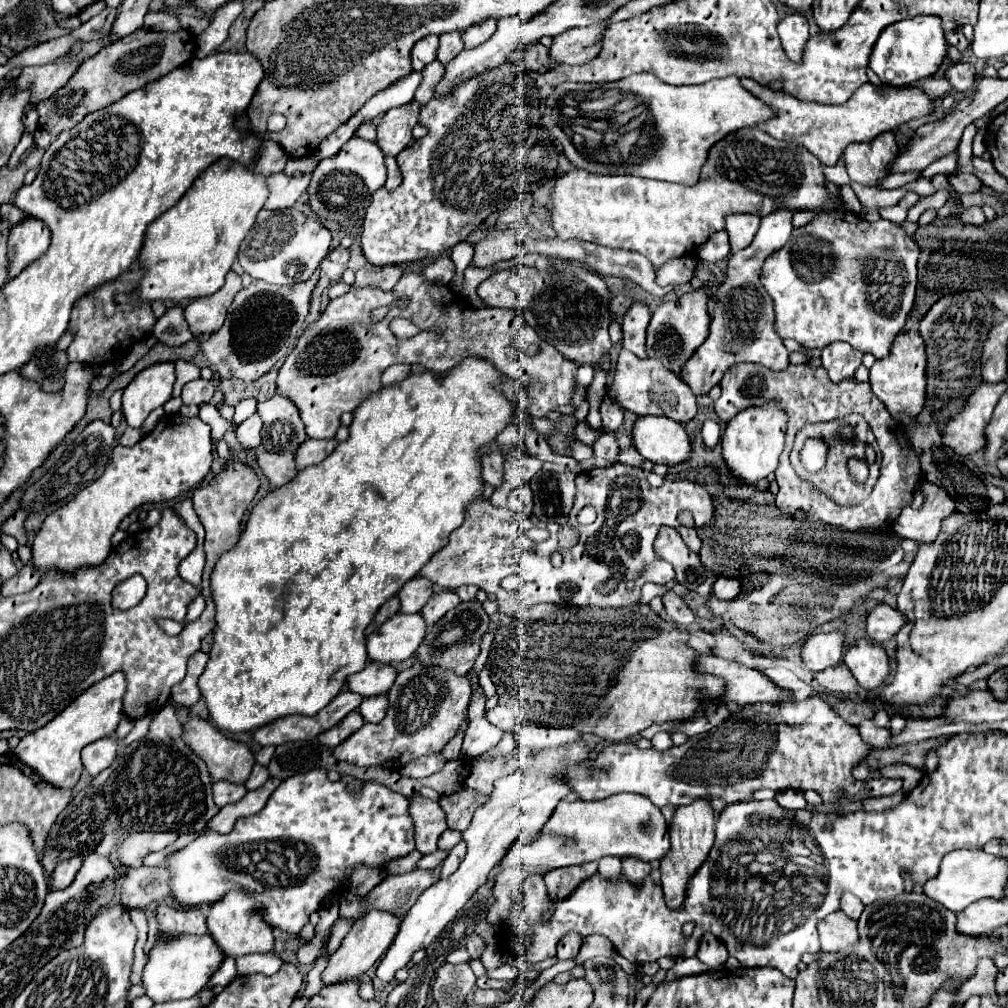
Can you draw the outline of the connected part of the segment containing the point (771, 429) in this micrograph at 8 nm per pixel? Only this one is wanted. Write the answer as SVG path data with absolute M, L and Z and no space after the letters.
M773 403L755 409L745 409L727 423L721 439L721 457L735 481L753 485L777 469L779 455L785 443L785 425L785 413Z

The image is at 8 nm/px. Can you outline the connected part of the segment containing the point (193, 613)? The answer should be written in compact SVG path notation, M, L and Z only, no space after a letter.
M202 595L197 596L189 605L188 605L188 612L186 616L186 621L194 621L196 620L200 614L202 613L203 609L205 608L205 599Z

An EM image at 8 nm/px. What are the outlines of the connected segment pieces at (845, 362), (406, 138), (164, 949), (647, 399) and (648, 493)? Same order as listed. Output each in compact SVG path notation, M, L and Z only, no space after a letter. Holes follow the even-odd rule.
M839 341L839 343L827 345L821 353L821 359L831 381L843 381L853 377L853 373L863 361L863 353L853 349L849 343Z
M411 101L383 115L381 123L377 125L377 145L385 155L397 155L409 145L411 129L417 125L419 111L421 105L417 101Z
M209 933L177 937L177 939L161 937L157 939L149 963L145 965L143 971L143 983L147 987L147 995L155 1003L163 1003L171 999L189 999L209 983L209 977L215 971L219 971L223 961L225 961L225 953L217 949L217 943Z
M621 351L617 369L615 369L615 379L613 379L613 389L605 397L607 401L617 401L623 409L635 413L635 415L663 415L669 417L677 423L687 423L695 417L697 413L697 401L693 393L689 393L689 387L669 369L661 365L661 361L653 359L637 359L629 351Z
M623 463L583 471L577 475L575 485L575 505L567 521L579 531L579 543L571 549L561 549L561 567L553 567L549 559L551 553L559 549L559 525L543 523L543 527L551 531L551 537L545 543L535 543L525 535L533 525L531 521L517 519L509 507L493 507L489 499L479 497L465 509L463 525L449 535L449 543L425 563L419 575L451 591L465 583L479 585L479 589L497 597L498 611L509 617L515 617L519 611L537 603L633 607L639 603L639 589L643 583L651 581L661 585L675 579L675 569L669 563L659 561L653 551L659 529L663 525L677 529L689 549L699 553L701 539L697 527L709 523L715 511L705 485L693 481L667 481L663 487L655 489L649 485L643 469ZM587 503L595 507L597 519L591 525L579 525L577 511ZM509 575L519 577L519 587L513 591L501 587L501 581ZM633 577L637 577L635 587L629 591L627 581Z

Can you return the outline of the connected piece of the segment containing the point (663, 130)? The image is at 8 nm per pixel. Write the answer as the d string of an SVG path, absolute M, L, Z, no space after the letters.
M641 73L632 75L625 80L626 83L632 83L631 92L649 101L655 109L657 135L665 141L665 145L661 145L661 149L651 153L645 161L649 161L649 177L657 175L655 171L659 165L663 167L663 181L669 183L695 185L699 181L699 171L707 161L707 153L717 141L743 127L753 127L777 117L777 111L751 95L737 77L713 79L703 85L675 87L653 73Z

